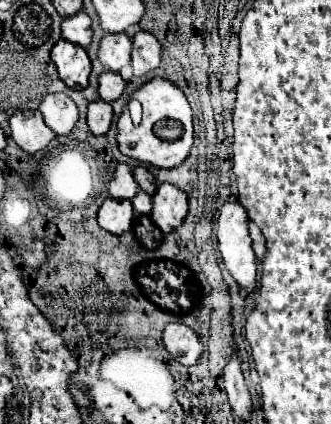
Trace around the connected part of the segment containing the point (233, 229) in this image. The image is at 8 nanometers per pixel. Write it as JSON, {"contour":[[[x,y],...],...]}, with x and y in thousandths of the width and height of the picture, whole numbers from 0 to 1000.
{"contour":[[[689,472],[659,500],[659,594],[731,693],[773,675],[773,604],[749,552],[749,505],[719,472]]]}

